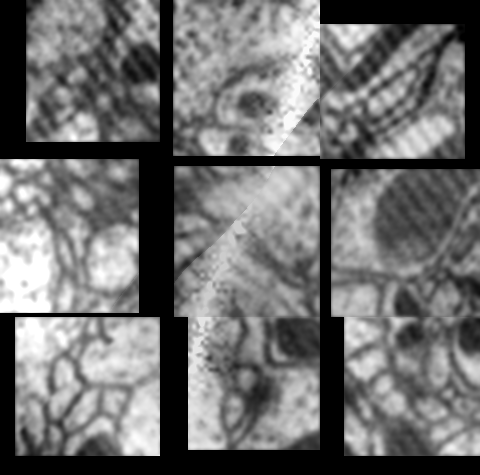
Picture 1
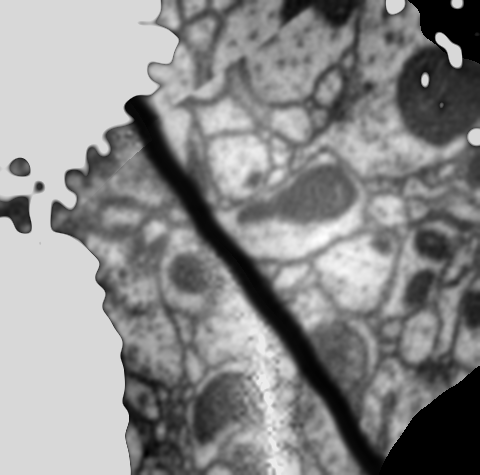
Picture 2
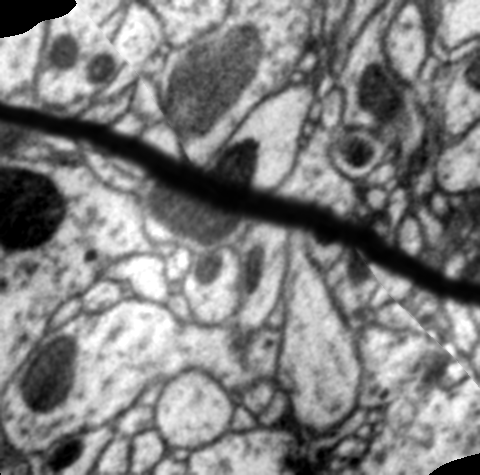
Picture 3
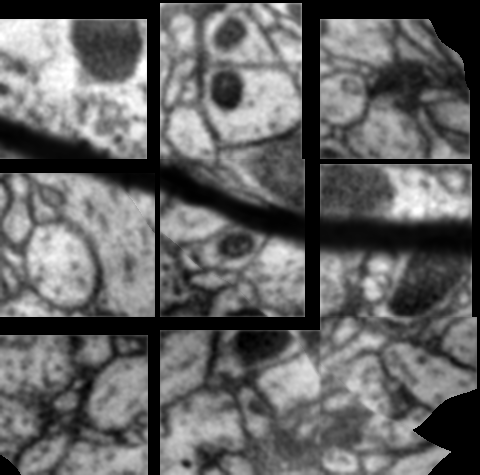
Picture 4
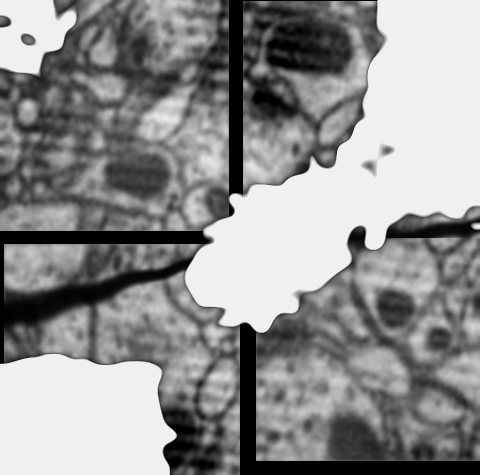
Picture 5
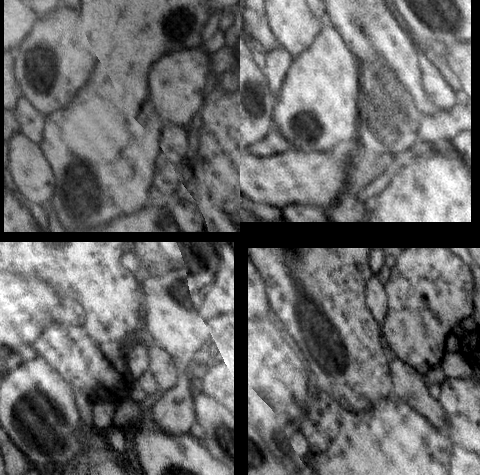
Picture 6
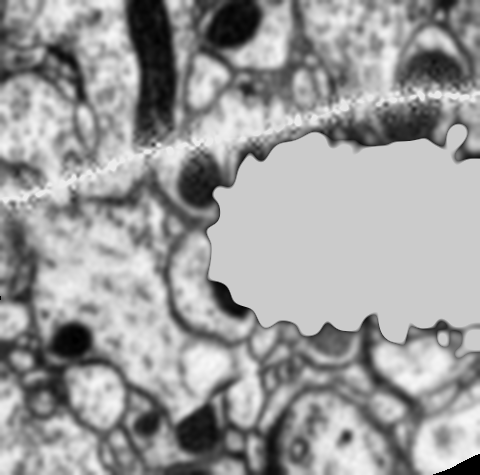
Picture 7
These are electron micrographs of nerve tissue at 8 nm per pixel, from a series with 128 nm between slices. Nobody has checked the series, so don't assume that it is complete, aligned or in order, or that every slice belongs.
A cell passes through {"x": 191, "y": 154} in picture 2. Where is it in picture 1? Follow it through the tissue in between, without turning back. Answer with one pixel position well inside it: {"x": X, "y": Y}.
{"x": 122, "y": 258}

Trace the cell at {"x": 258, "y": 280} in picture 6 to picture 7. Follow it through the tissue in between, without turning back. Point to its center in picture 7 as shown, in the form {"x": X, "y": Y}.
{"x": 208, "y": 76}

